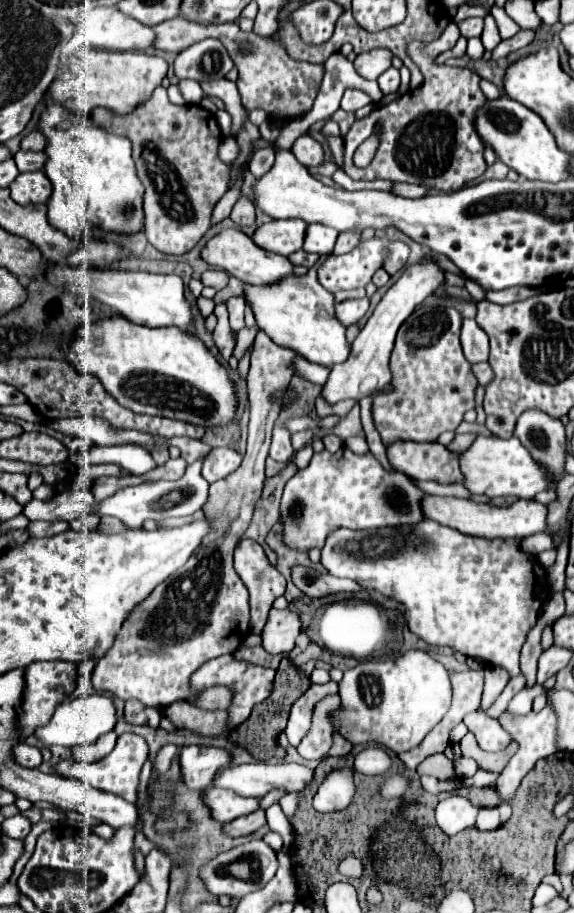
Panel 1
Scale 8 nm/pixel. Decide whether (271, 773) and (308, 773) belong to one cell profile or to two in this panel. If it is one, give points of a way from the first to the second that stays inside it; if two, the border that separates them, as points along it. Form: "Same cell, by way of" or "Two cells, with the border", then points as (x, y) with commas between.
Same cell, by way of (289, 773)

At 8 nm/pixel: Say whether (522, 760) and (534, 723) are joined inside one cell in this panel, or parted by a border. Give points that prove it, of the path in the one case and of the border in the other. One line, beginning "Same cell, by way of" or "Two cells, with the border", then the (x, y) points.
Same cell, by way of (528, 742)

